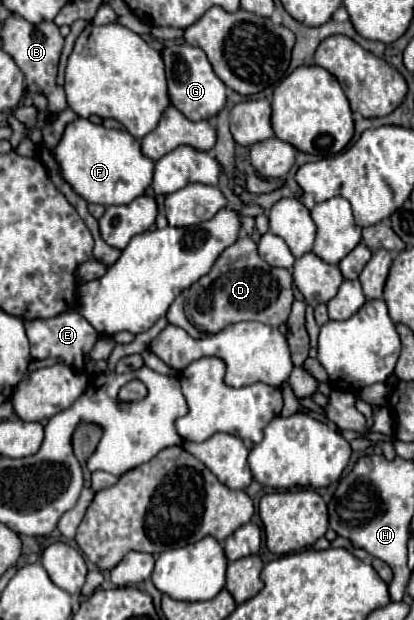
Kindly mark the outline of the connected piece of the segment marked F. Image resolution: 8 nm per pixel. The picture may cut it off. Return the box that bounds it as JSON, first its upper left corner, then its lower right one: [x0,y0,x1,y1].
[50,119,154,207]

